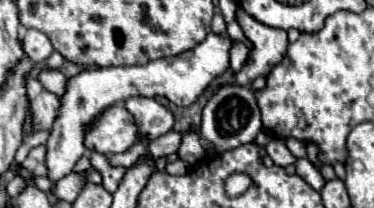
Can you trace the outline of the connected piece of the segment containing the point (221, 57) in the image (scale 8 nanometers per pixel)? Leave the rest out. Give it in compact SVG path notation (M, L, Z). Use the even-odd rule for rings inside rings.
M210 32L210 36L192 50L182 54L152 60L146 66L118 66L118 68L88 68L68 78L66 90L60 96L60 110L52 124L50 136L46 140L46 166L48 178L58 182L62 176L70 174L74 164L84 156L86 146L82 144L86 128L94 124L98 112L108 106L124 102L130 96L166 96L176 106L190 106L198 96L210 86L214 78L224 74L230 66L230 48L234 42L228 36Z

